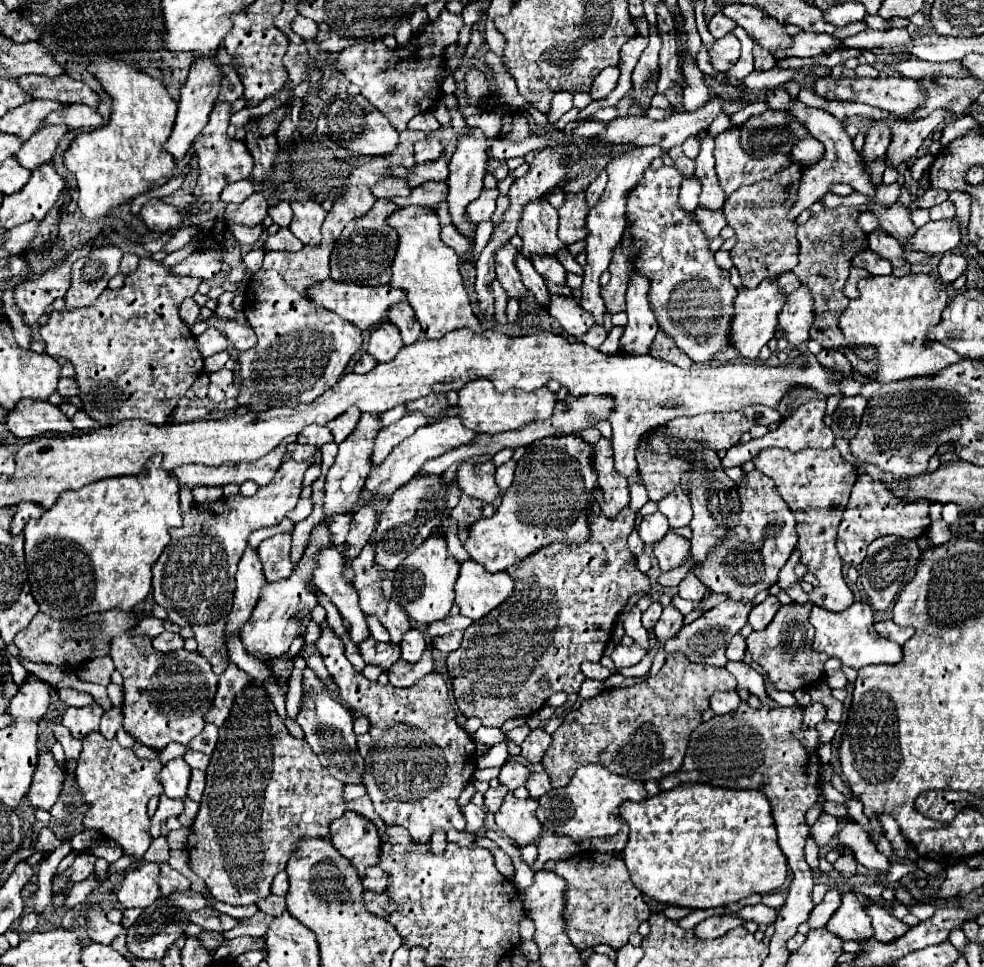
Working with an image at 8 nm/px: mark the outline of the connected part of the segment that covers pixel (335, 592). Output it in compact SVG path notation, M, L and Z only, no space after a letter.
M335 546L321 550L311 582L339 608L341 616L351 622L349 634L355 644L359 644L363 638L369 638L369 628L365 614L359 608L357 590L343 582L343 556Z

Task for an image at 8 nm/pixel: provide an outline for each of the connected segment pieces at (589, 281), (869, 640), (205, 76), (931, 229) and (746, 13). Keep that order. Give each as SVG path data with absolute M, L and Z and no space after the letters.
M643 146L643 148L633 148L621 156L615 156L609 160L607 164L607 174L609 174L609 180L607 180L607 186L605 186L605 192L601 196L601 200L597 202L597 206L591 208L589 216L587 216L587 228L589 228L589 238L585 240L587 246L585 246L585 252L587 252L587 264L583 266L583 284L581 284L581 306L583 310L587 310L595 324L603 324L603 318L605 318L605 306L603 306L603 298L599 294L599 278L601 274L607 270L609 262L611 262L611 250L621 242L623 238L623 232L625 232L625 218L623 218L623 212L625 212L625 202L627 202L627 194L639 184L639 176L643 176L643 170L651 164L651 160L657 156L662 157L664 165L674 166L674 163L668 153L663 150L659 150L659 146Z
M853 602L847 610L843 612L831 612L819 606L813 606L811 610L811 620L809 620L815 628L815 640L813 640L813 650L825 652L827 656L835 656L839 658L845 666L851 668L863 668L869 664L895 664L903 658L901 646L881 638L873 624L873 608L867 602Z
M201 58L189 72L183 88L181 88L181 98L179 98L179 110L177 110L177 118L175 118L175 126L173 126L173 132L171 136L167 138L165 142L165 150L175 158L175 160L181 160L193 140L197 138L197 134L203 130L203 126L207 124L207 118L213 110L213 104L217 102L217 94L219 94L219 82L221 82L221 74L219 74L219 66L215 62L215 58Z
M959 218L927 222L917 228L905 250L909 252L927 252L927 254L947 254L961 244L961 222Z
M727 6L723 14L735 20L749 36L755 38L755 42L763 44L767 50L771 50L771 46L783 46L783 42L791 38L783 24L775 22L775 18L767 18L767 14L755 10L755 6Z

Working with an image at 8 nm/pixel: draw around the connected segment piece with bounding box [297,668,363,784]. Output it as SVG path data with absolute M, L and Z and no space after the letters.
M311 668L303 670L301 680L303 680L303 694L313 692L313 696L303 698L303 702L299 706L299 714L297 714L297 724L303 728L305 740L315 750L321 764L329 770L331 776L335 776L337 780L341 780L345 784L349 784L349 782L359 784L361 774L363 774L363 758L357 752L351 712L347 708L343 708L337 700L331 698L323 680Z

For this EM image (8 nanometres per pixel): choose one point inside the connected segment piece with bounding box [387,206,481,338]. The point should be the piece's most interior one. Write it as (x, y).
(425, 269)

